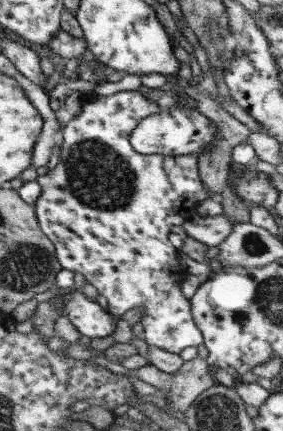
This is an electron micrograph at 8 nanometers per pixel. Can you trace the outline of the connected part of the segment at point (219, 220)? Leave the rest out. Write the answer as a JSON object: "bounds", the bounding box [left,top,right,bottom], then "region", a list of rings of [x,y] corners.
{"bounds":[182,214,237,247],"region":[[[193,214],[183,222],[182,226],[188,236],[207,247],[218,246],[231,233],[237,220],[227,214],[210,216],[209,218]]]}

